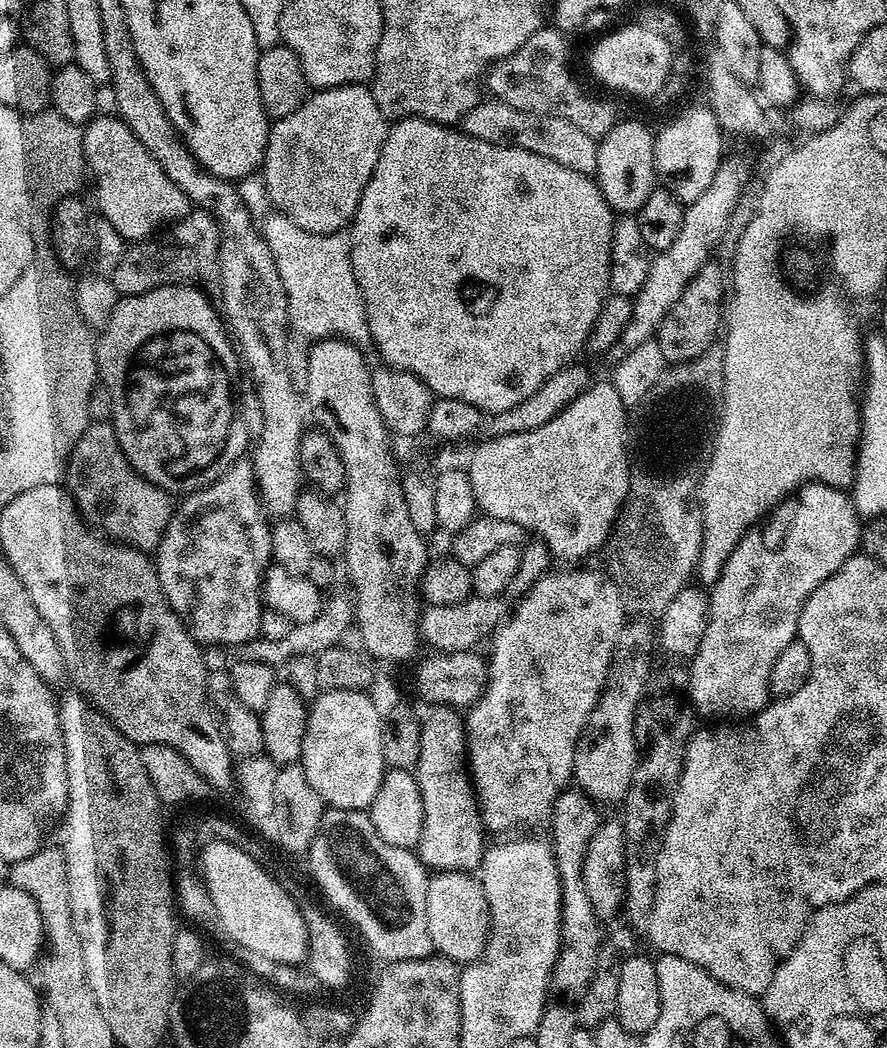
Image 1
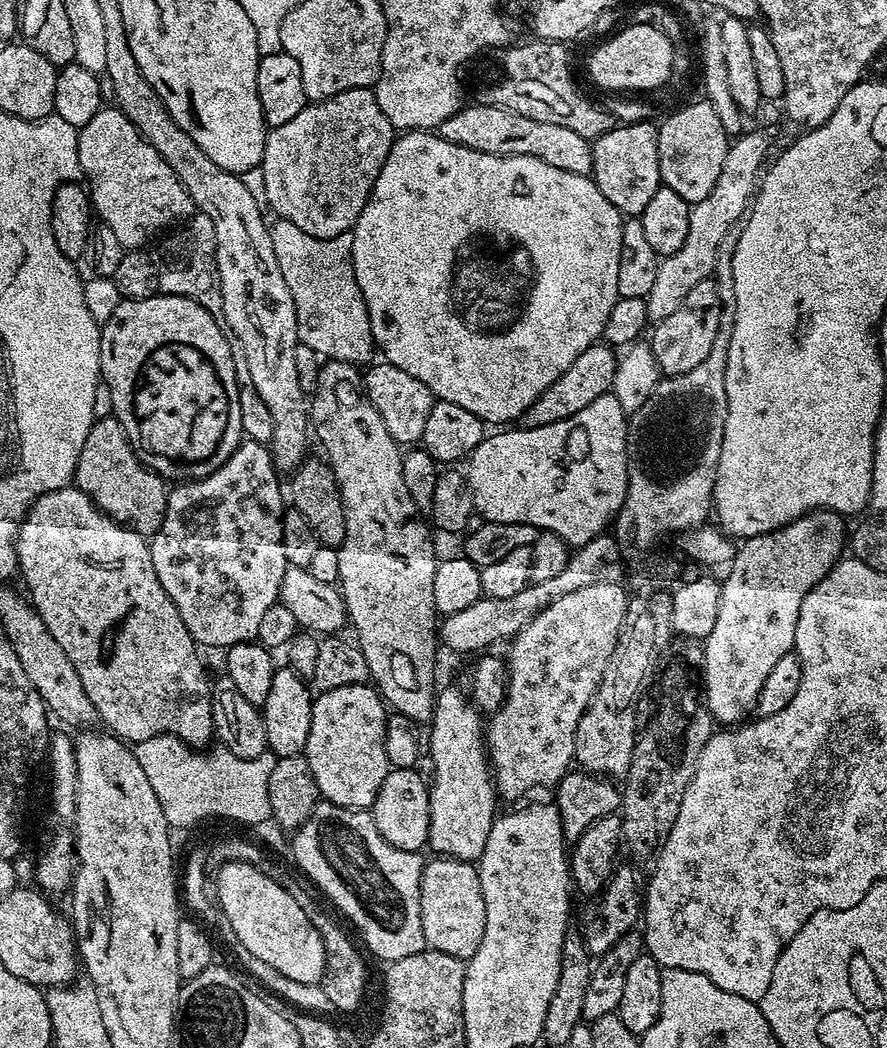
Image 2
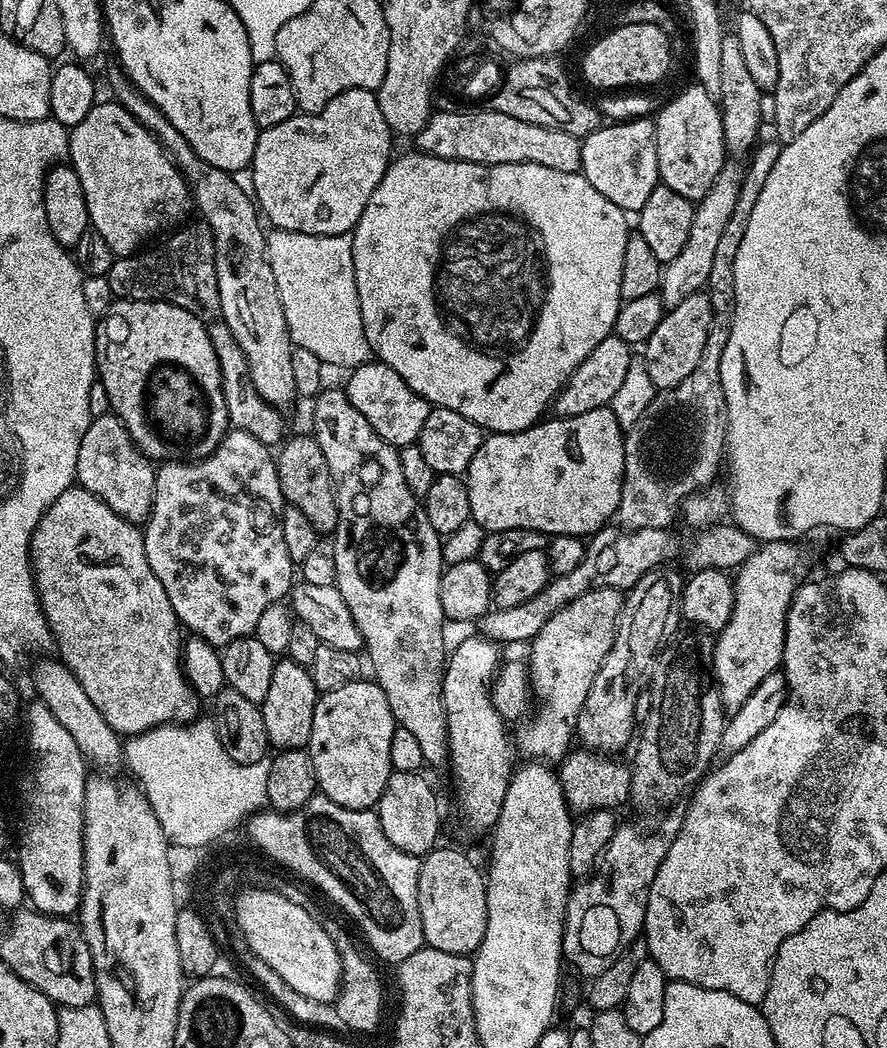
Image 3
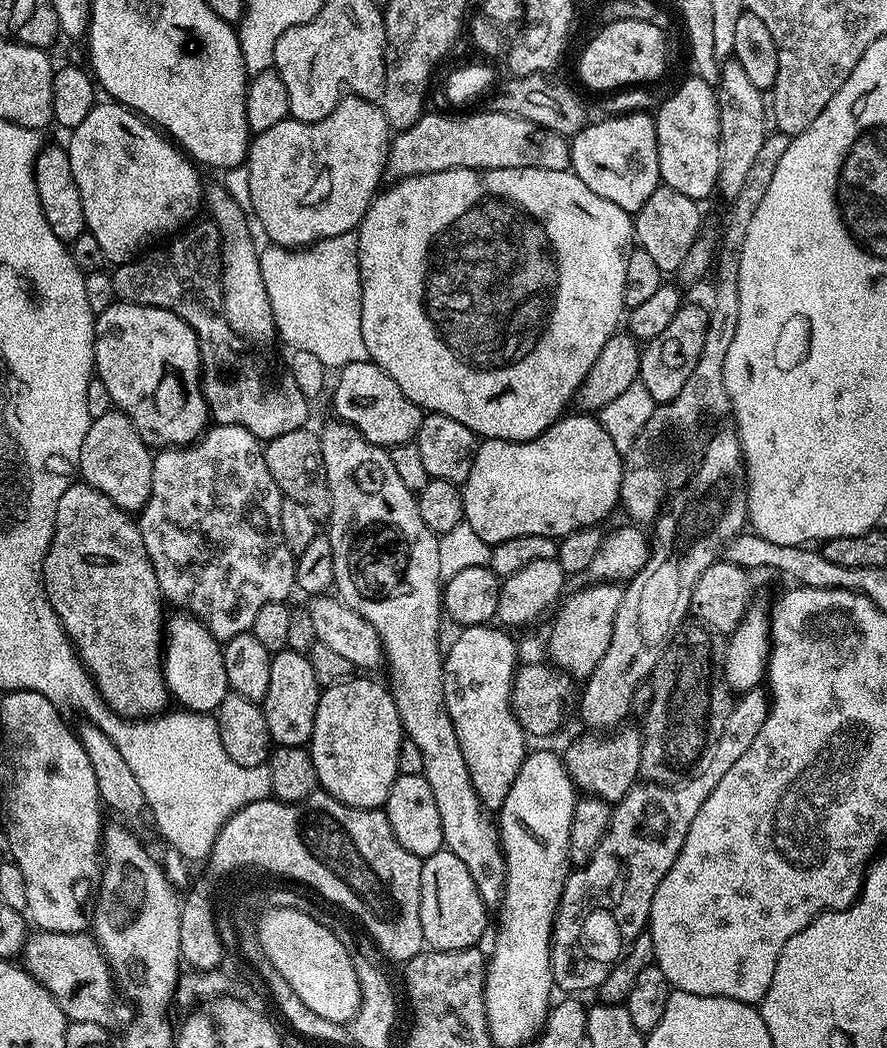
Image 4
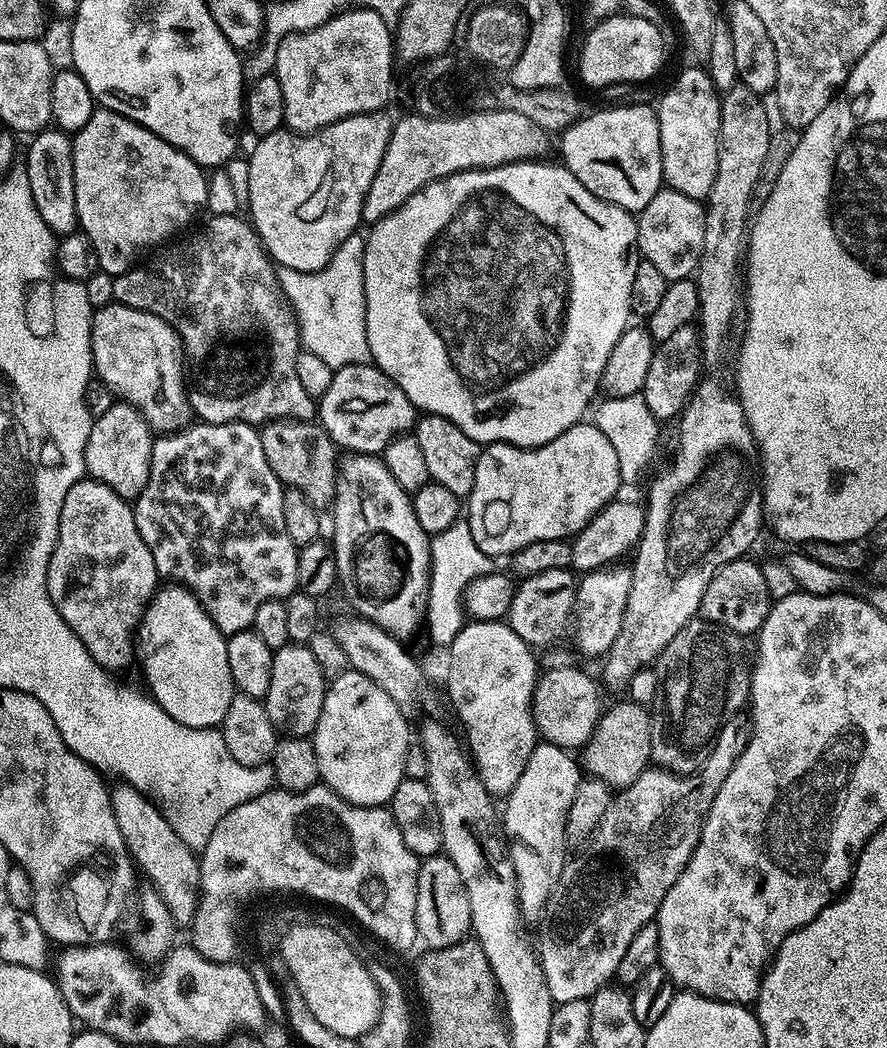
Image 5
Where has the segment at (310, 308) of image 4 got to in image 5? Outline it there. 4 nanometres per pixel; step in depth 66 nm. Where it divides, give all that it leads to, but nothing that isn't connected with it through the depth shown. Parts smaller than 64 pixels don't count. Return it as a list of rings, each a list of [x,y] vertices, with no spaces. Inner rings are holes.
[[[353,234],[327,265],[317,272],[280,268],[276,283],[300,328],[303,351],[318,354],[331,368],[367,364],[372,359],[370,342],[366,342],[366,294],[364,293],[365,237]]]

